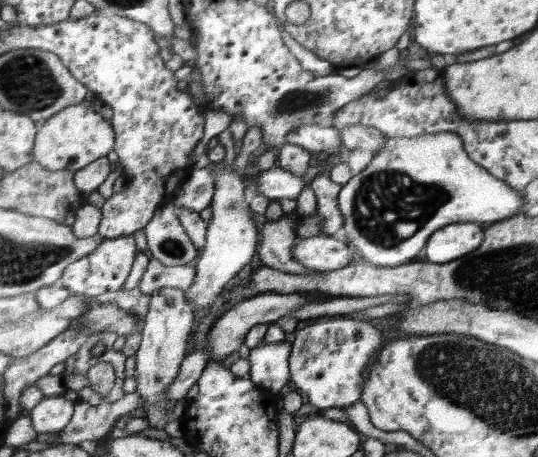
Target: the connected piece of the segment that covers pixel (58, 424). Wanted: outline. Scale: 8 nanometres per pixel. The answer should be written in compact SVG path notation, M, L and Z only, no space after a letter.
M62 395L44 397L32 410L27 413L32 428L38 433L58 432L71 422L74 404L64 400Z

